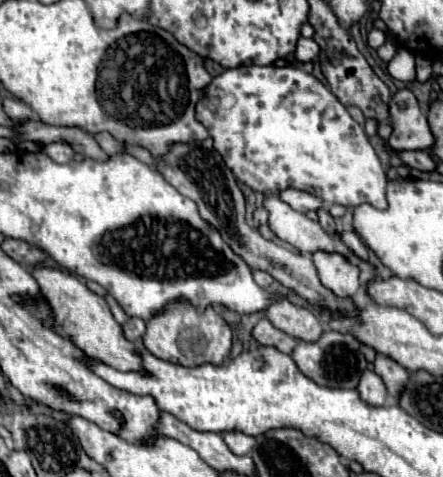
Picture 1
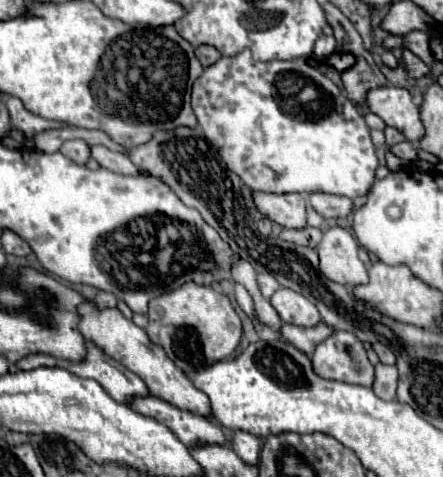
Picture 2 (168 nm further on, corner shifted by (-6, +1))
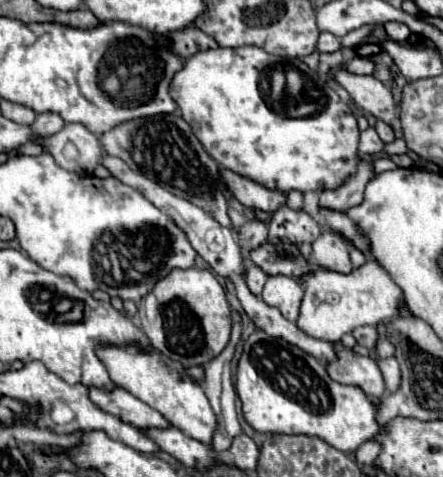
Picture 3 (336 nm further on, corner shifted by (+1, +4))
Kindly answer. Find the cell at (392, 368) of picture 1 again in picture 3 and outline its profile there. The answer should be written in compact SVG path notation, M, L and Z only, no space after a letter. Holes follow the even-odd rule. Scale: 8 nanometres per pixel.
M363 325L363 327L357 327L357 329L353 331L353 337L357 339L359 345L367 347L369 351L373 351L375 339L377 339L377 331L375 331L375 327L371 327L371 325Z

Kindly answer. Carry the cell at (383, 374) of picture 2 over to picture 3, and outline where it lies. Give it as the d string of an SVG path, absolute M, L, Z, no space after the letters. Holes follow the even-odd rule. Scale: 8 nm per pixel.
M389 357L389 359L383 359L379 361L379 367L381 367L381 373L385 377L385 385L387 385L387 391L397 391L399 389L399 383L401 383L401 369L399 369L399 363L395 357Z

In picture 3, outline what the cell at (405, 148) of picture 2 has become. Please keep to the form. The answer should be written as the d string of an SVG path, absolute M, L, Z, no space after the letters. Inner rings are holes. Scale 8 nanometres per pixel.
M373 127L361 131L361 135L359 135L359 151L369 153L369 155L375 155L375 153L383 151L383 141L379 139L379 135L377 135L377 131Z

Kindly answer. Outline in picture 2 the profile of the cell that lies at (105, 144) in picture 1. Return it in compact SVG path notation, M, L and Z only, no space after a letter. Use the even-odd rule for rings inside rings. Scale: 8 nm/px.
M10 96L10 98L6 100L6 108L8 108L8 112L10 112L10 122L12 122L12 126L14 126L16 130L20 130L28 140L32 140L38 132L44 132L44 130L50 130L50 128L64 128L64 126L68 126L68 124L62 124L62 122L46 120L46 118L42 118L42 116L38 116L38 114L32 114L32 112L26 110L24 104L22 104L18 98L14 98L14 96Z

